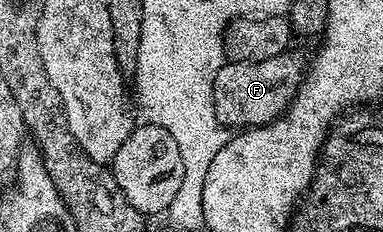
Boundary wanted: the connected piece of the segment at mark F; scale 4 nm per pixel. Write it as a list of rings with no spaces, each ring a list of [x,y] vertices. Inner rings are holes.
[[[288,52],[253,64],[225,62],[214,78],[212,105],[221,125],[229,129],[259,128],[284,115],[288,103],[300,88],[301,79],[302,64],[300,68],[299,62]]]

